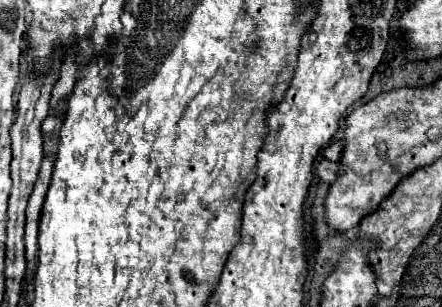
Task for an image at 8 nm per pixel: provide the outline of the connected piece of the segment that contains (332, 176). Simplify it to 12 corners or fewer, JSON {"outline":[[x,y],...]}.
{"outline":[[322,159],[318,175],[322,181],[334,183],[340,167],[336,161]]}

